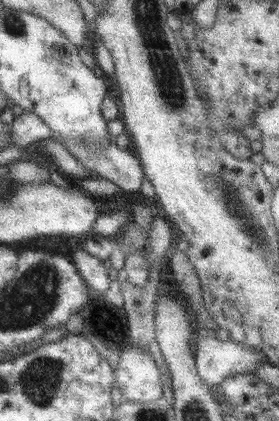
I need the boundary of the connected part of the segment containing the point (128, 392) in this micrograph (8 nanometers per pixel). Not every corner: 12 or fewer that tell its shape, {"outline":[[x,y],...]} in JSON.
{"outline":[[130,345],[119,352],[115,382],[123,398],[163,396],[154,358]]}

